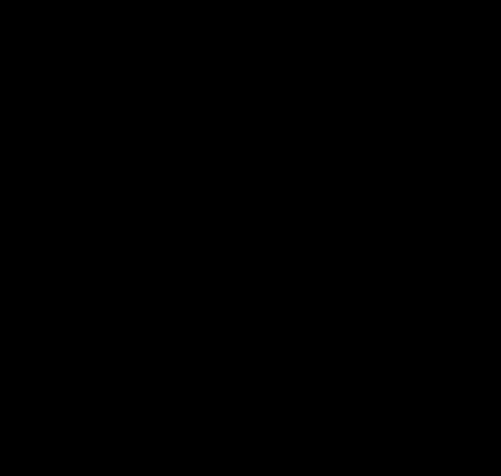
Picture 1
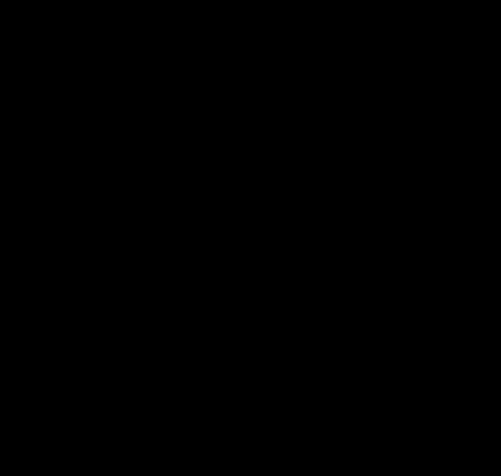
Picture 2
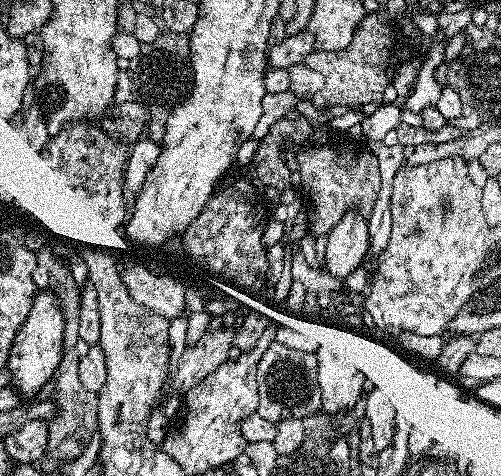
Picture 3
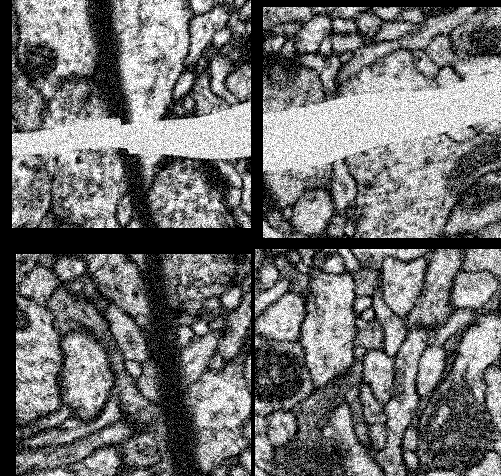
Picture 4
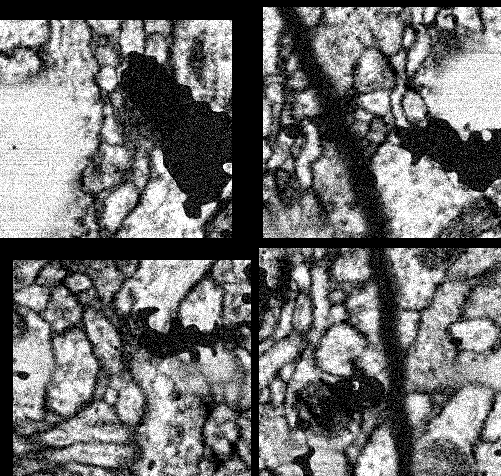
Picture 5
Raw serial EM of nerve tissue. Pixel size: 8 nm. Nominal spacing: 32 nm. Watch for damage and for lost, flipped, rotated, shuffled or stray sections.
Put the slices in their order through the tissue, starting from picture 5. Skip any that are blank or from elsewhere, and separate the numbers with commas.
5, 4, 3

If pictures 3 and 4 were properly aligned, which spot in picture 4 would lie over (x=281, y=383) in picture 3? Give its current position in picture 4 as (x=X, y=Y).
(x=263, y=376)

